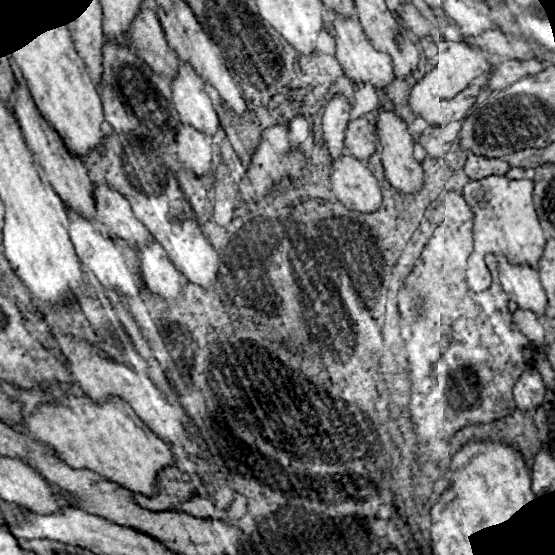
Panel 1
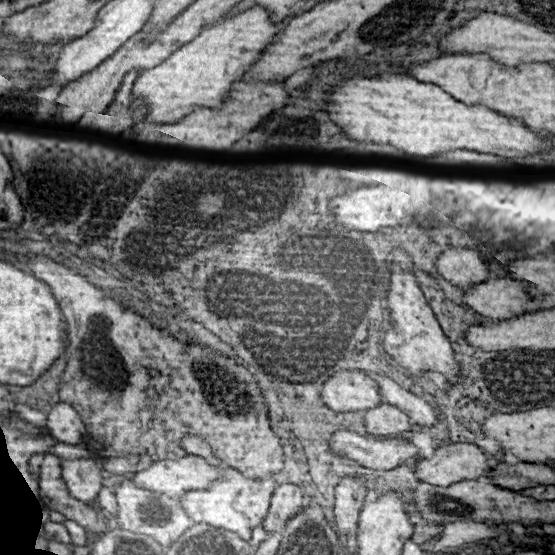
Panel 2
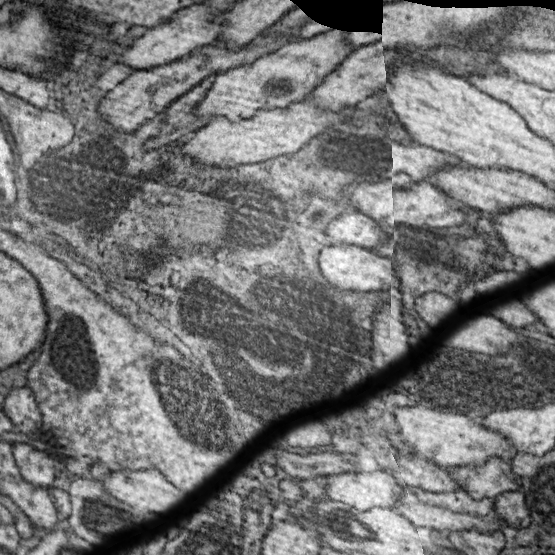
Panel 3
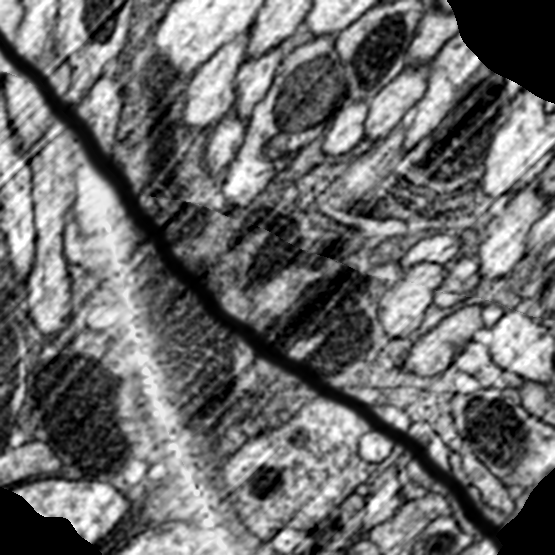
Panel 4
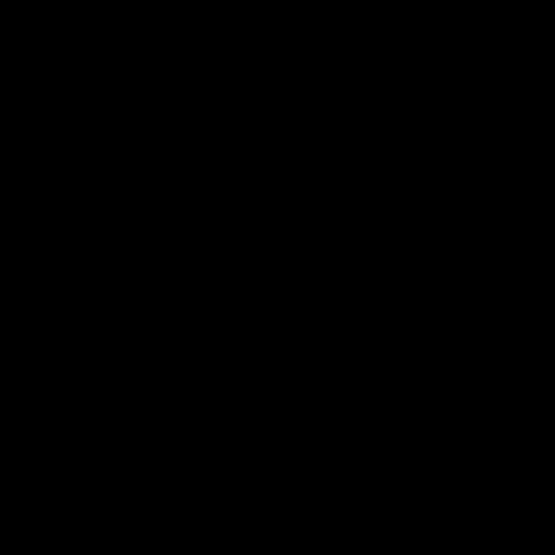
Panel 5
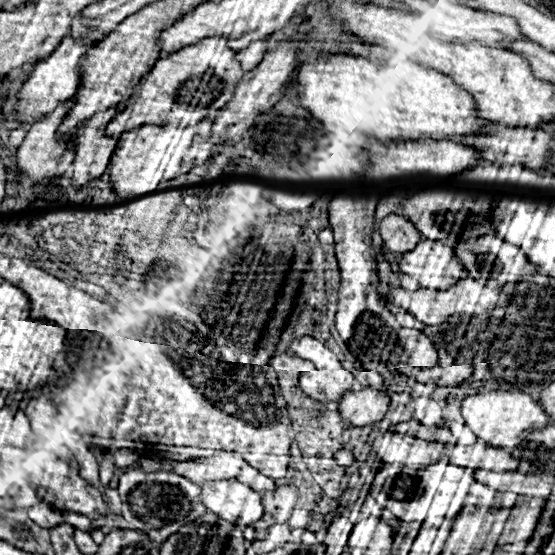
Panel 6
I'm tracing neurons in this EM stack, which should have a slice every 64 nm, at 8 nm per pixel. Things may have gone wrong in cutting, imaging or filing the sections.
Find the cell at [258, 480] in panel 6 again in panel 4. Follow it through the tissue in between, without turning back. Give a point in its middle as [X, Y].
[383, 500]

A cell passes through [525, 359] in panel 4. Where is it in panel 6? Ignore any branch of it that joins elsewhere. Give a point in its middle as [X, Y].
[372, 545]

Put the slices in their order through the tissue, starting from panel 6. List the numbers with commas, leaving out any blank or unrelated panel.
6, 3, 2, 1, 4

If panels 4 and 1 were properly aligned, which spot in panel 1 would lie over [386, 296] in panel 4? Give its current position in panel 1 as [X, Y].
[333, 191]

